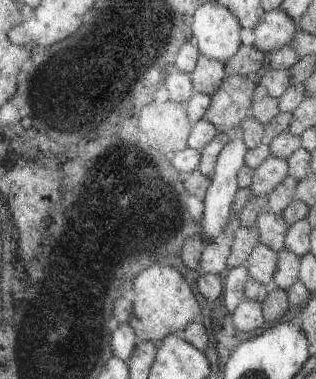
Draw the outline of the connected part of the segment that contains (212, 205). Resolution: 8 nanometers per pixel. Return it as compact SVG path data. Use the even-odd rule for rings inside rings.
M237 129L230 133L230 139L219 151L212 173L209 175L210 182L207 186L204 198L202 199L203 211L200 219L200 229L203 235L213 241L221 231L224 230L227 219L229 219L229 207L233 201L235 192L238 190L236 182L237 171L244 164L244 155L247 147L243 145L241 137L237 134Z

